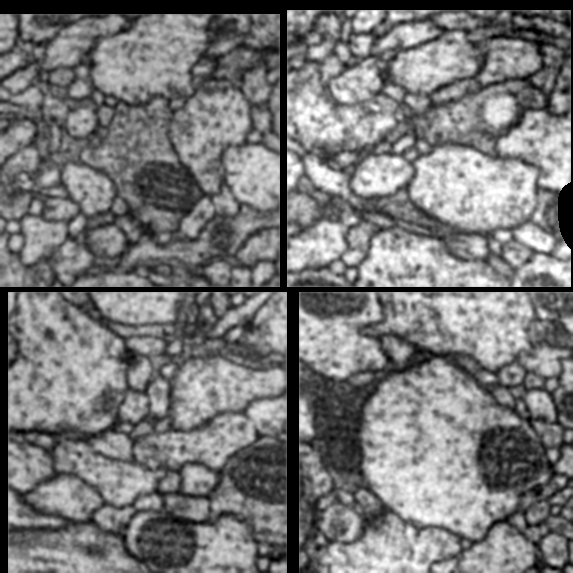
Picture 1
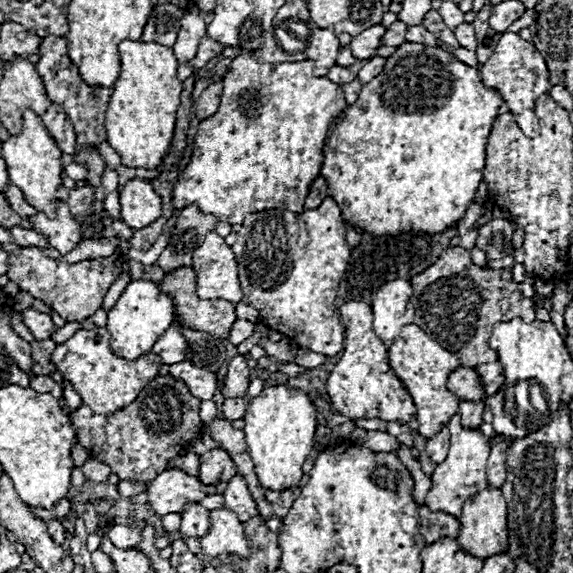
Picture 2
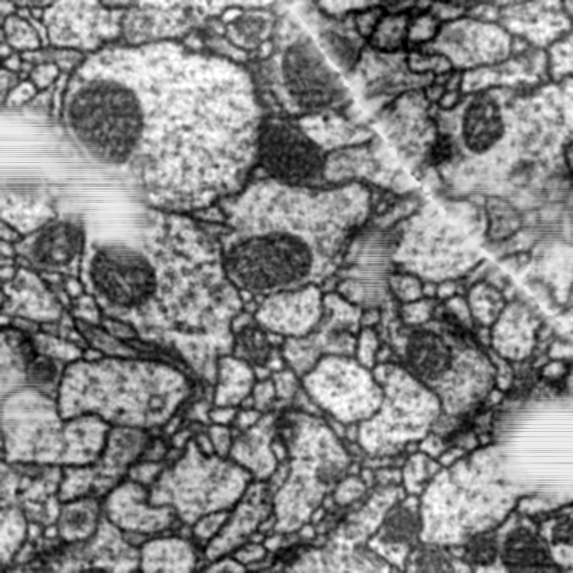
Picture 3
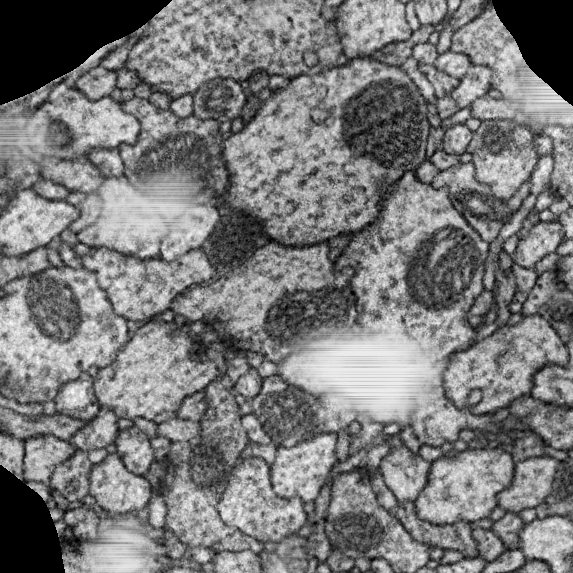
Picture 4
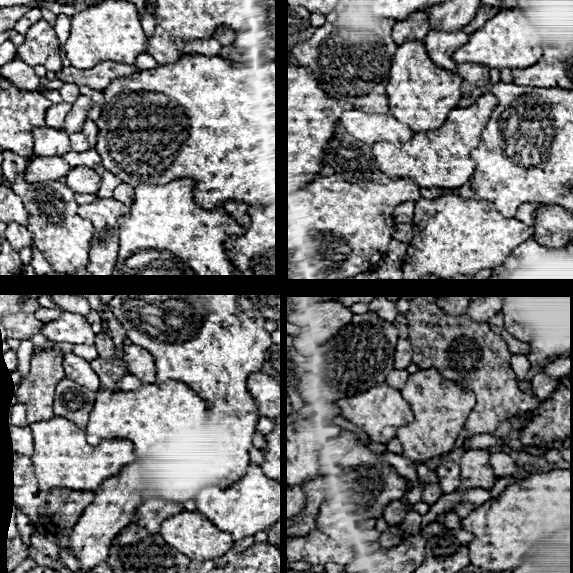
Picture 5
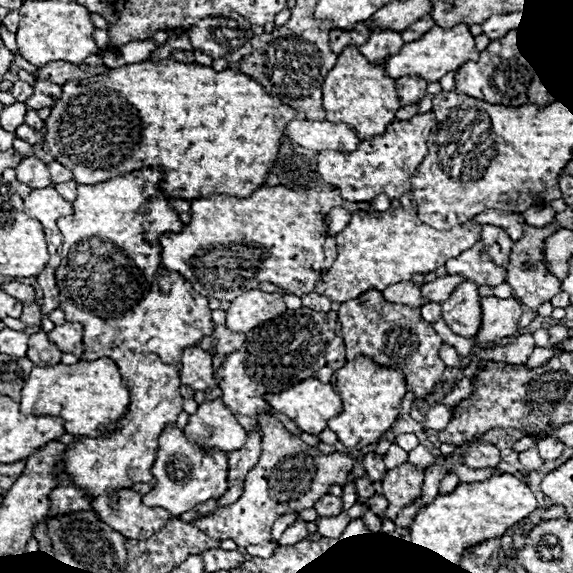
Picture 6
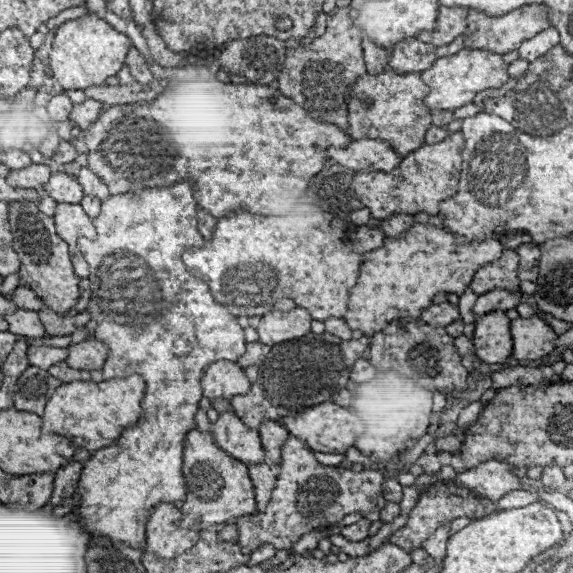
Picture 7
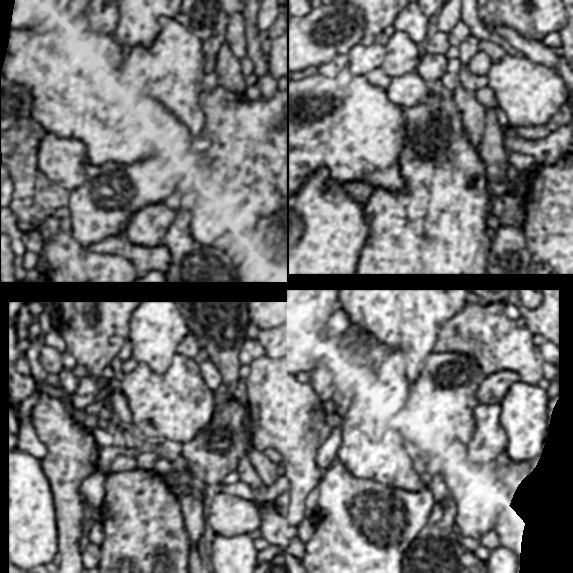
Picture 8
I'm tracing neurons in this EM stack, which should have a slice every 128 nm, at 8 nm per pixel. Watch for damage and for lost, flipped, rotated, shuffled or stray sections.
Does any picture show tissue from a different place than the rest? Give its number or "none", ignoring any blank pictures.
none

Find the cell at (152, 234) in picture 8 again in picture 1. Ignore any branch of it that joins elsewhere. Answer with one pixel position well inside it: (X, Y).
(350, 85)

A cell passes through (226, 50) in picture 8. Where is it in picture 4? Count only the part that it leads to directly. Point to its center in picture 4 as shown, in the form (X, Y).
(482, 304)

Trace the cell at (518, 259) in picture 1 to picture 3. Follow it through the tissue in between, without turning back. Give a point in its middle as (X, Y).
(65, 328)

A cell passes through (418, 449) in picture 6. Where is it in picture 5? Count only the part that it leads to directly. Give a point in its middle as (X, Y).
(502, 464)

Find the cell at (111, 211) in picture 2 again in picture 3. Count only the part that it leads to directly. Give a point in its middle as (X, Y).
(247, 418)

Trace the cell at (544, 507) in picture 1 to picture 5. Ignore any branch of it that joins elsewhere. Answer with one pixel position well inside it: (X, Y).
(69, 92)

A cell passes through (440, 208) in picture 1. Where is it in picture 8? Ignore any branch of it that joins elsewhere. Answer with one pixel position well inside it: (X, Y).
(172, 68)

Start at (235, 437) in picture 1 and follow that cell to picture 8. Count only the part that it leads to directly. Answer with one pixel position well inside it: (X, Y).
(440, 403)

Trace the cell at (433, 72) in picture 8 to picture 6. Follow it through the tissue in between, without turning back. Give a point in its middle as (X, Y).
(31, 136)

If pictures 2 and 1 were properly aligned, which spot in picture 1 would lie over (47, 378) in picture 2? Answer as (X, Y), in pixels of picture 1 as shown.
(205, 76)

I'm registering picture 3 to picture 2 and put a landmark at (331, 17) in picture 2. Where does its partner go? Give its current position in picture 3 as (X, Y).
(32, 206)

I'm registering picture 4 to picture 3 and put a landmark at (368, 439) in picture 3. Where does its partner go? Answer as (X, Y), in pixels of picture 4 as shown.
(301, 520)

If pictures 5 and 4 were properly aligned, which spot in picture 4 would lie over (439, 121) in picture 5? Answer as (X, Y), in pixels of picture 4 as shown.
(126, 258)

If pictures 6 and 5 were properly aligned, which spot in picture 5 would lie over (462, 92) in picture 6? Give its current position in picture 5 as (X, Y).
(525, 80)

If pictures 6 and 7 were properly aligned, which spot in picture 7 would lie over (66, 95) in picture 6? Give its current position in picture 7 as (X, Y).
(95, 112)

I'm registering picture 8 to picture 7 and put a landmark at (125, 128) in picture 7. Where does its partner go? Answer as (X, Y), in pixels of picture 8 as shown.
(454, 119)

